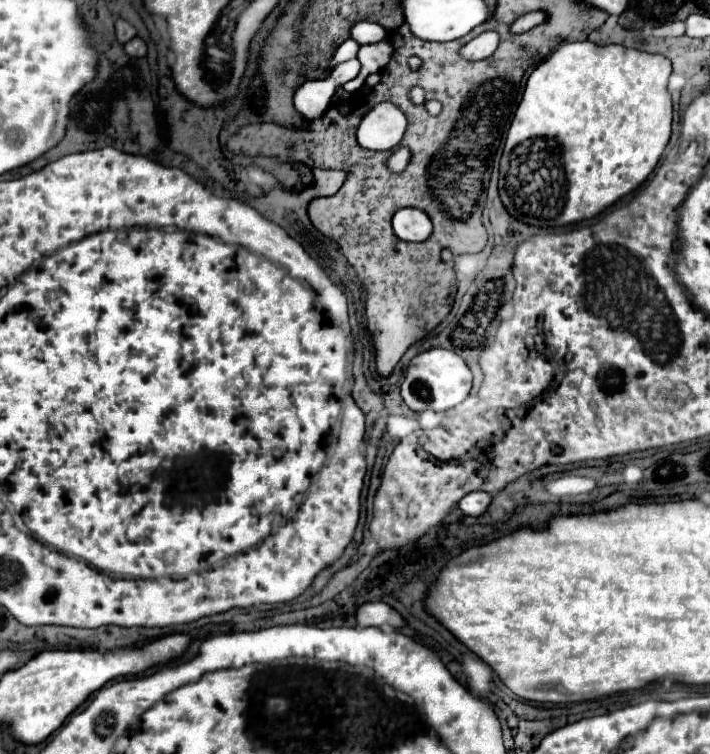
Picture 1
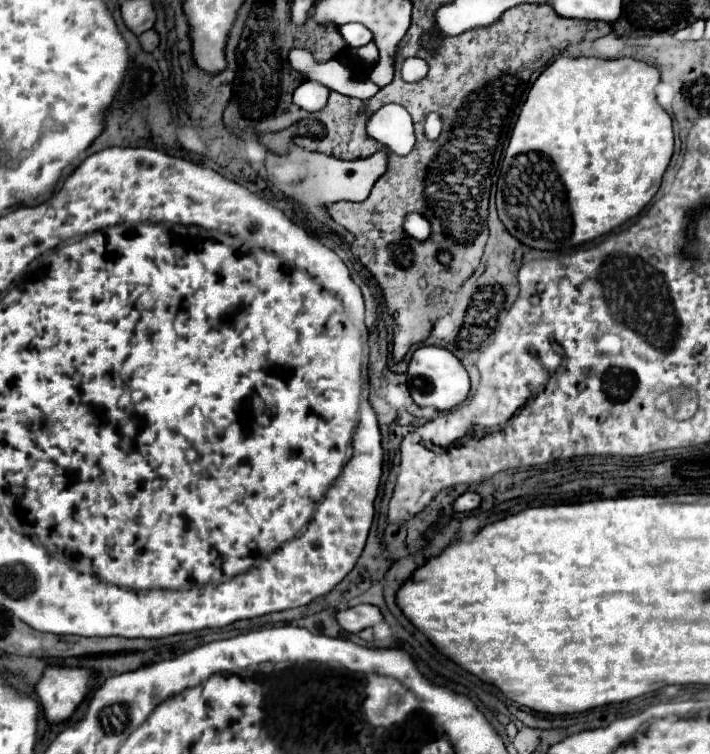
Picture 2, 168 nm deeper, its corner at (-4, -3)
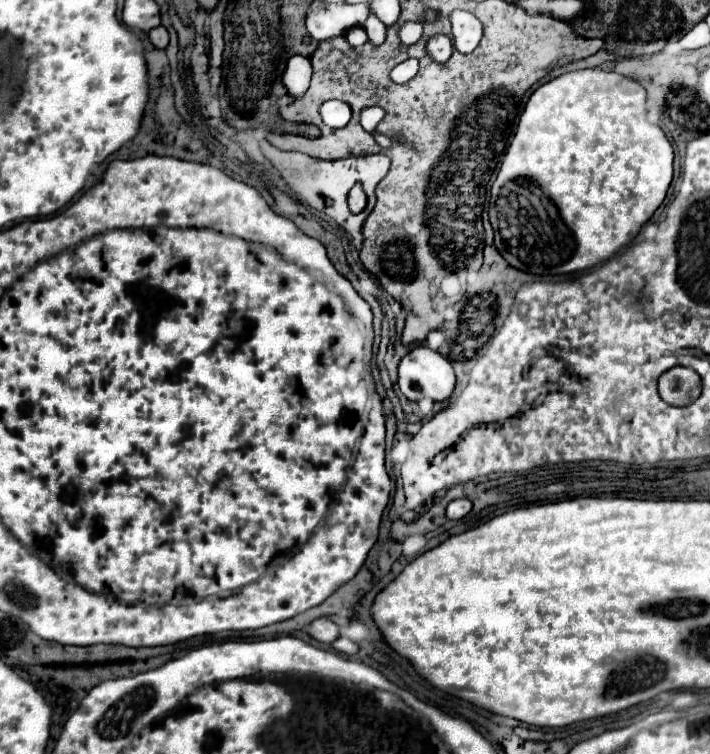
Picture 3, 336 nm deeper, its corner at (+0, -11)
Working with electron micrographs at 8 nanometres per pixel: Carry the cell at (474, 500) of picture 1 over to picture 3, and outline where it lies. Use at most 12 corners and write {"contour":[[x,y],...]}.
{"contour":[[457,498],[447,506],[447,518],[461,520],[471,512],[467,498]]}

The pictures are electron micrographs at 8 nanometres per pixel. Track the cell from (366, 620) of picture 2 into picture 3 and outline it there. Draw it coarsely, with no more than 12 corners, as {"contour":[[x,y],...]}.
{"contour":[[321,616],[307,626],[317,642],[331,644],[341,626],[331,616]]}

